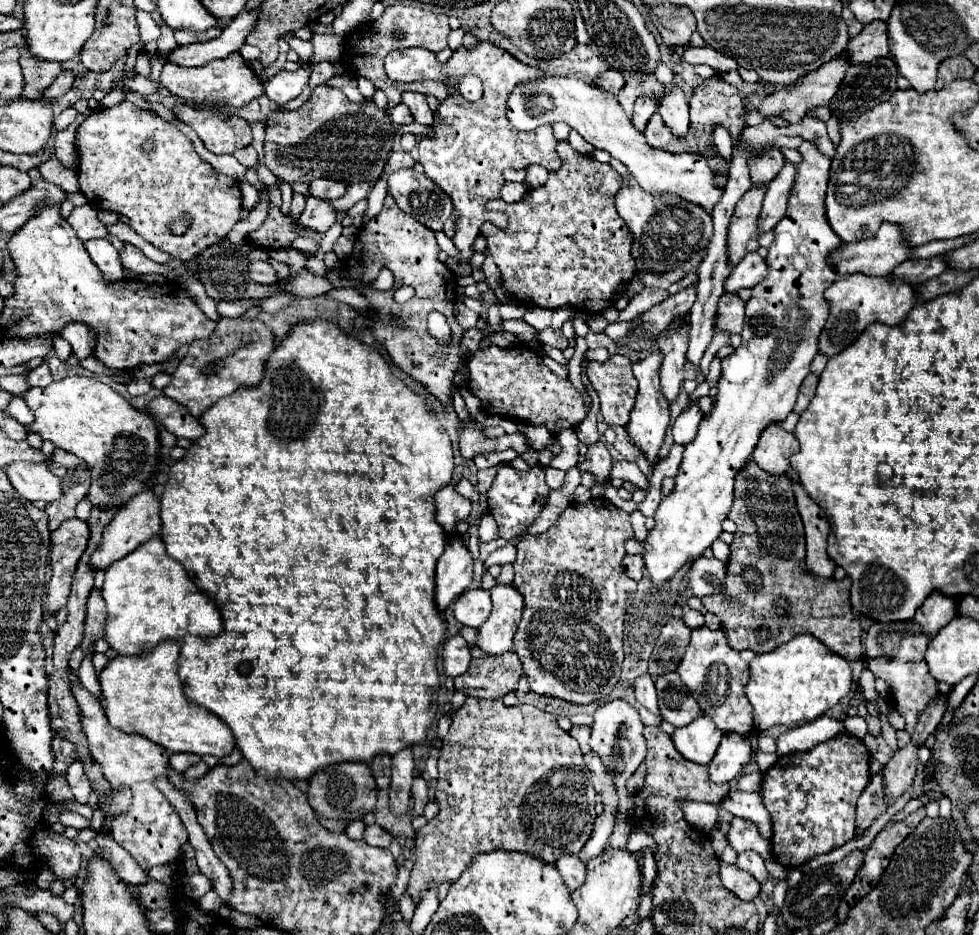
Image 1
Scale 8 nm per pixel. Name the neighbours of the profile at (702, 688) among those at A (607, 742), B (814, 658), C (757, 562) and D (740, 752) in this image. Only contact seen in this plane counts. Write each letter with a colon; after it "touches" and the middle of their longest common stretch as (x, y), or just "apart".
A: apart
B: touches (747, 696)
C: touches (728, 641)
D: touches (736, 732)

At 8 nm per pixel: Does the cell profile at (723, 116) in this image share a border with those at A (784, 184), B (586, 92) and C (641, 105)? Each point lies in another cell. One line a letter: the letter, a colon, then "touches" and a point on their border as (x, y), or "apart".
A: apart
B: touches (672, 152)
C: touches (648, 120)

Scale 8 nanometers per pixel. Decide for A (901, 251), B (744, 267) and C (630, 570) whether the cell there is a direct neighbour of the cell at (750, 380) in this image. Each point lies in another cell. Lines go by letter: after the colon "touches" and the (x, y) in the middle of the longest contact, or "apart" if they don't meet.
A: touches (832, 263)
B: touches (766, 273)
C: touches (643, 561)

